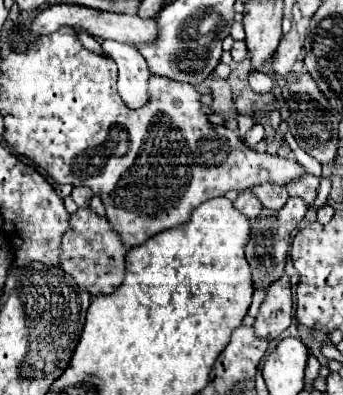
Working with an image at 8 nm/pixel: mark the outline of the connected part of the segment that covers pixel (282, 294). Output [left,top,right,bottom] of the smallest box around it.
[254,275,292,339]

